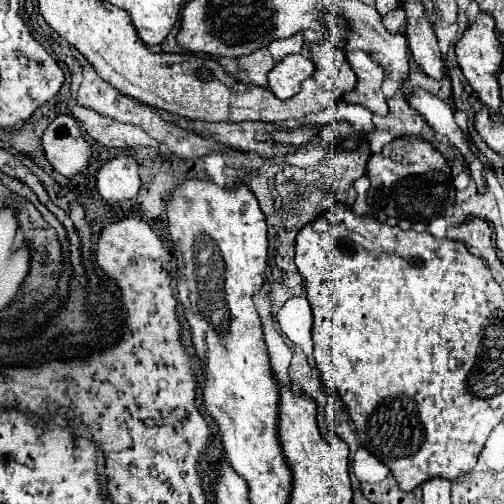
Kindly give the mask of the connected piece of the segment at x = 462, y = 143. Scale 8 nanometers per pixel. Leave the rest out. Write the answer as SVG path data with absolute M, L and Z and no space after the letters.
M414 91L410 97L412 107L416 107L428 121L428 125L436 131L448 137L448 141L462 151L462 157L466 159L472 179L476 181L478 187L484 187L484 165L478 161L478 157L470 151L470 143L466 133L462 133L462 129L454 123L454 109L448 107L448 103L444 103L442 99L436 99L434 95L428 95L426 91Z

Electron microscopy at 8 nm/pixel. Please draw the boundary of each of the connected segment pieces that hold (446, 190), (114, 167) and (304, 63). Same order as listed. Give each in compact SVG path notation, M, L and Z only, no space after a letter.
M404 137L384 145L380 153L370 157L366 175L370 179L370 189L366 193L370 213L382 211L388 219L426 227L430 221L454 205L450 165L430 143L424 143L424 139Z
M132 157L108 159L96 173L98 193L110 201L130 201L140 189L138 163Z
M286 55L276 67L268 73L270 91L286 101L300 89L302 81L314 73L314 63L302 55Z

